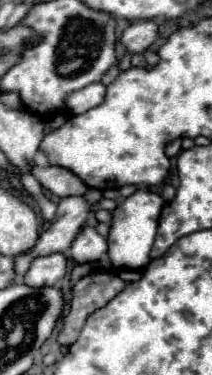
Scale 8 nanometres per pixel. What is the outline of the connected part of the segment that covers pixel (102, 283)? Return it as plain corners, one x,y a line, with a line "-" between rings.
94,271
86,277
82,277
72,287
72,299
70,299
70,313
62,319
62,329
58,333
58,343
62,347
70,347
88,319
90,313
104,307
110,299
114,299
122,289
126,287
126,281
118,277
118,271

